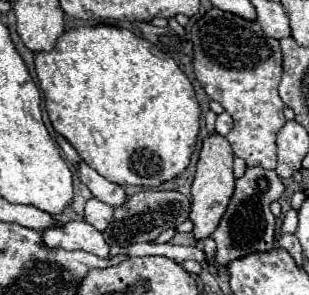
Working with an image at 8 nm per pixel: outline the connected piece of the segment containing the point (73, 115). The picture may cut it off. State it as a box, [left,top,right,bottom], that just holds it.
[34,25,200,187]

